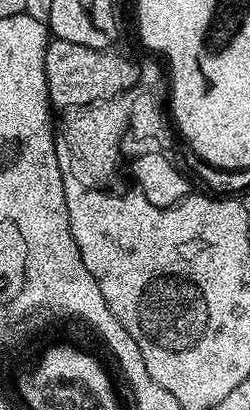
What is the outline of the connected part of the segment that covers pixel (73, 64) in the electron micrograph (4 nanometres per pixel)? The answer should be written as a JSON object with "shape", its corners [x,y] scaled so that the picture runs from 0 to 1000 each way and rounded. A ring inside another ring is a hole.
{"shape":[[[212,95],[192,112],[180,132],[180,195],[196,249],[216,263],[364,261],[548,207],[552,166],[508,137],[464,134],[464,122],[348,120],[348,110],[296,110],[248,95]]]}

